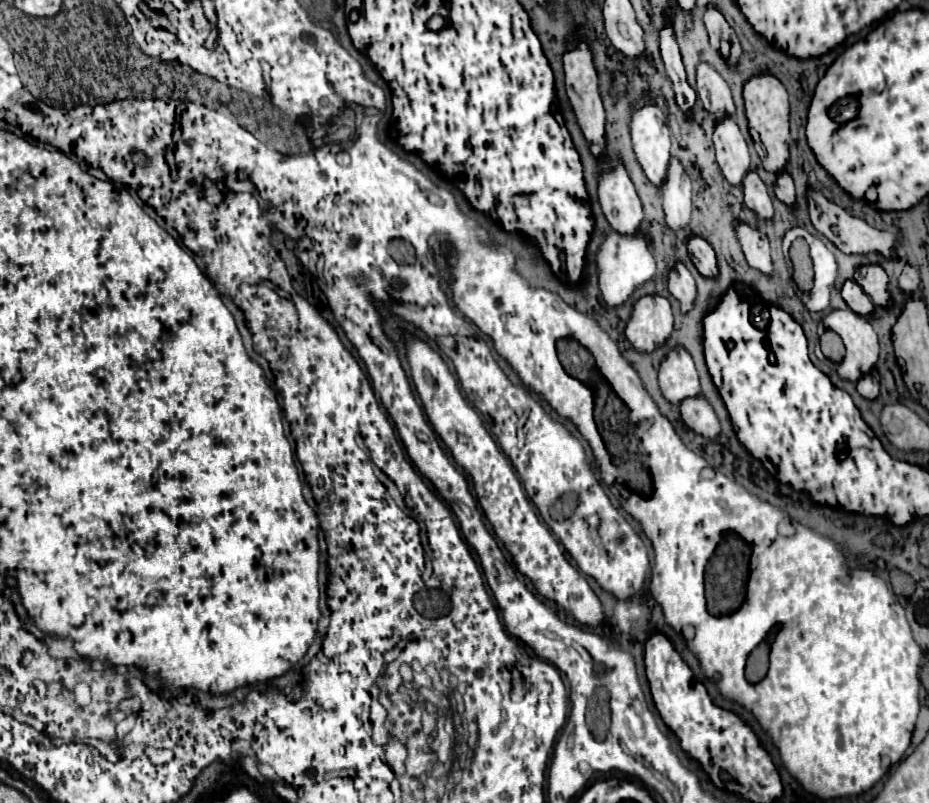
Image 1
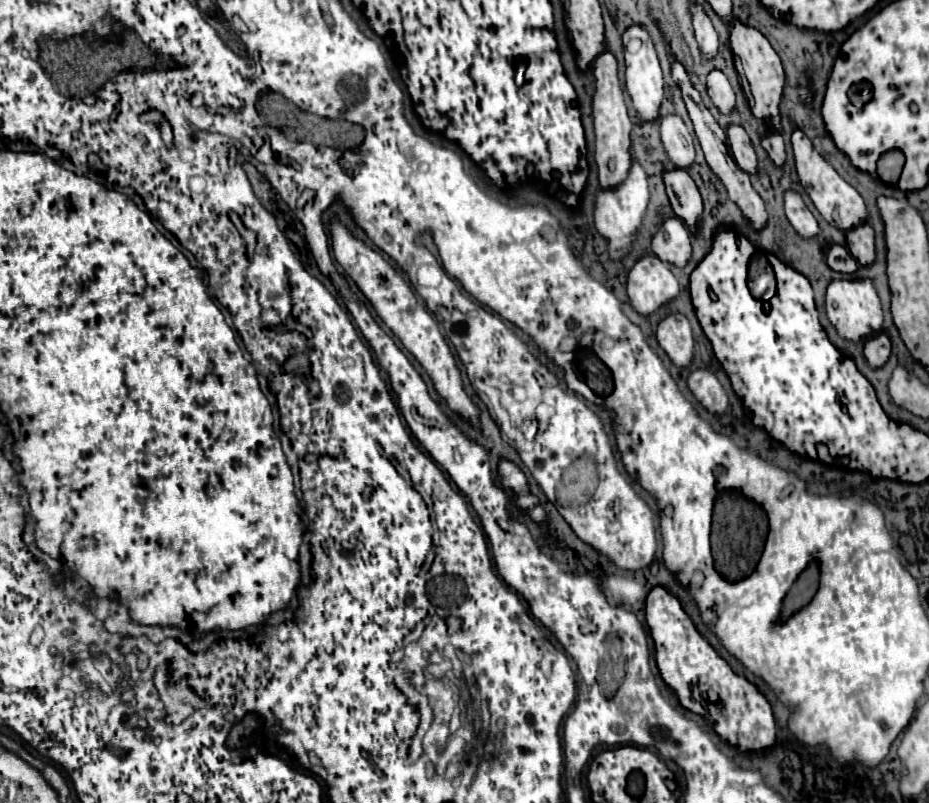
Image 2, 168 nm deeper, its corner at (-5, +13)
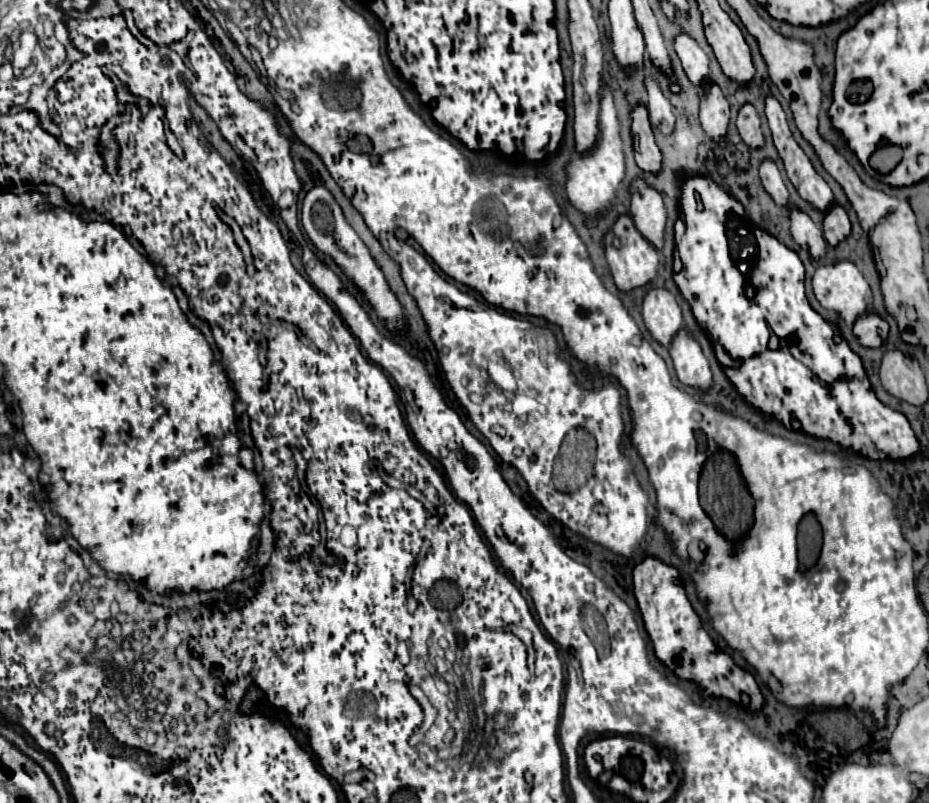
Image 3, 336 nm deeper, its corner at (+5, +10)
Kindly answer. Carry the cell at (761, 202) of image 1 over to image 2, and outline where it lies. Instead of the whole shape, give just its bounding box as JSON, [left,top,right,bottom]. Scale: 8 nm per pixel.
[727,126,759,174]

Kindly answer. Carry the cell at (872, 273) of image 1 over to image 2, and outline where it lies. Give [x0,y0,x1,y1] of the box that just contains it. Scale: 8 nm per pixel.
[845,224,875,268]

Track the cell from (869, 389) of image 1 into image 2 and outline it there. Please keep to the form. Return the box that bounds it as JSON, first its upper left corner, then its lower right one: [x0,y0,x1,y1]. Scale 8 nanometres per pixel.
[863,332,891,368]

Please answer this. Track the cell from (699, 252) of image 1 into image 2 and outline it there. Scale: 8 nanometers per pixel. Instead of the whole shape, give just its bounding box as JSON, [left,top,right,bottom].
[663,170,703,234]

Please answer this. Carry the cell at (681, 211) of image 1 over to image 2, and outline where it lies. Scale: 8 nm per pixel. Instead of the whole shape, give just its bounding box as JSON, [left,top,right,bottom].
[661,116,695,170]

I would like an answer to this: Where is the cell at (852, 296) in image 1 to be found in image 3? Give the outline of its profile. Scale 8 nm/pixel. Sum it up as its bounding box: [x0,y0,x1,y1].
[787,205,827,259]

